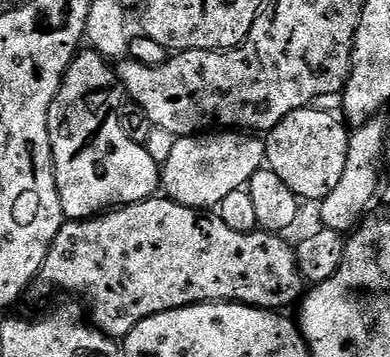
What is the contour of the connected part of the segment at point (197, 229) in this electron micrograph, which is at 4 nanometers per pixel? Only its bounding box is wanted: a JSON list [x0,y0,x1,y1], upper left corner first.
[38,195,306,339]

